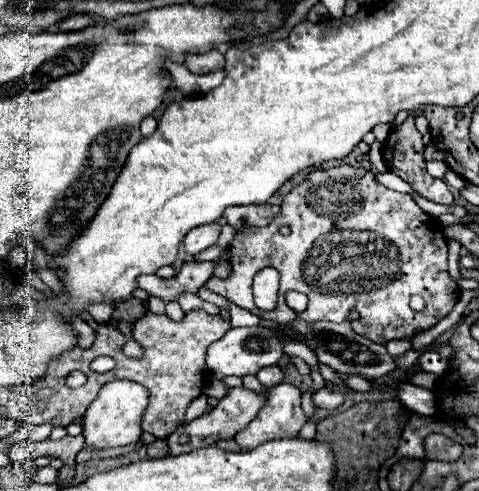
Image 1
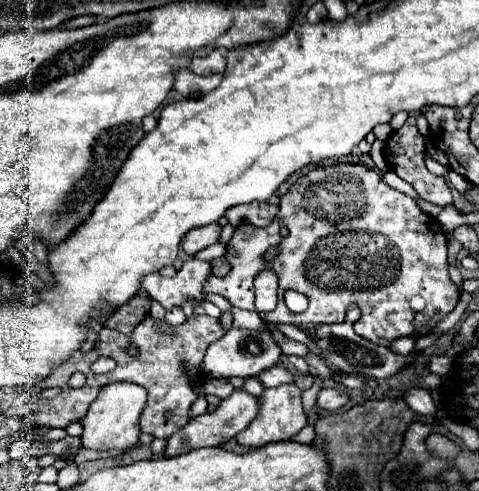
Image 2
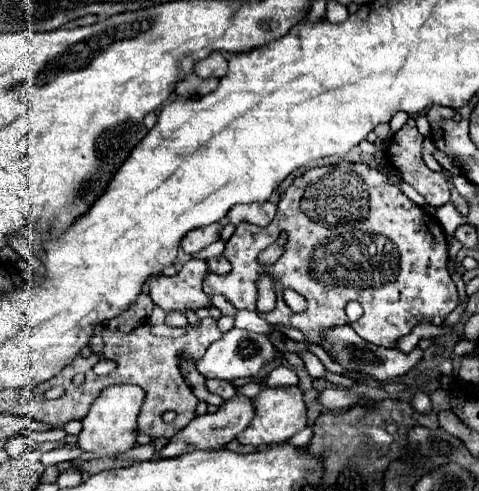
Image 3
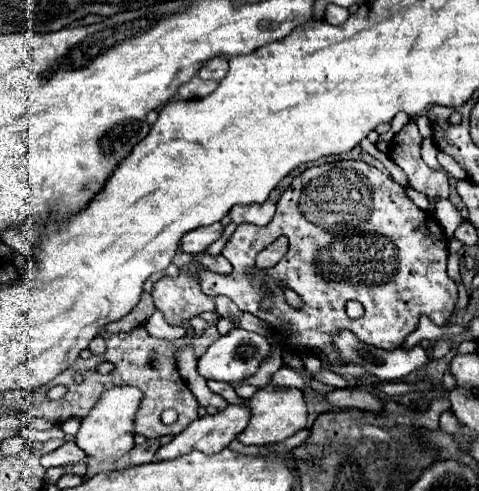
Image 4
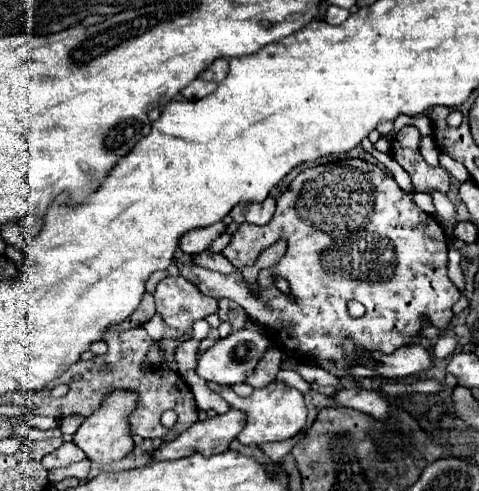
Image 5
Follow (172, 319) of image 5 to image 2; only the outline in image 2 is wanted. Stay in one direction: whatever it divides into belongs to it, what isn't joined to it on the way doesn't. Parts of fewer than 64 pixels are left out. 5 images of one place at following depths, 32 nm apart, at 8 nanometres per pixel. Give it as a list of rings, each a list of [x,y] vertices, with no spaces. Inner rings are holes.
[[[190,258],[172,278],[162,278],[160,274],[148,274],[142,280],[142,288],[150,298],[158,300],[164,308],[180,306],[186,298],[202,300],[204,280],[212,274],[212,264]]]

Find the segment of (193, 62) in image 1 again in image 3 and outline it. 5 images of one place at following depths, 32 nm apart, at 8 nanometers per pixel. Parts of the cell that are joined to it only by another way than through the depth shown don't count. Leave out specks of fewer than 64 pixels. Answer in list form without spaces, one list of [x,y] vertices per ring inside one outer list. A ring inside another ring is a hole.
[[[212,52],[208,58],[204,60],[198,60],[194,64],[194,74],[198,74],[200,78],[210,78],[210,76],[218,76],[222,78],[228,70],[228,64],[226,64],[226,56],[222,52]]]

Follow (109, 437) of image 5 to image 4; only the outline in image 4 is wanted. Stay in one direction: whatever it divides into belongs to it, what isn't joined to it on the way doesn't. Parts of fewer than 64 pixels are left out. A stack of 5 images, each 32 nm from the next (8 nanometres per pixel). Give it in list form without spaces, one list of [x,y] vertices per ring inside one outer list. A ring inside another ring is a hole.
[[[116,386],[106,390],[90,414],[82,420],[82,428],[76,434],[76,444],[98,462],[118,460],[122,454],[134,448],[134,412],[138,412],[142,402],[142,392],[132,386]]]

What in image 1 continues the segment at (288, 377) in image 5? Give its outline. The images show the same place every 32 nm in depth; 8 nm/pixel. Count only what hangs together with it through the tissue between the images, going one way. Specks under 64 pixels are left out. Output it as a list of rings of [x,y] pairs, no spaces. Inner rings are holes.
[[[268,366],[268,368],[262,368],[260,372],[256,372],[256,378],[262,386],[272,386],[272,384],[284,382],[284,372],[280,366]]]

